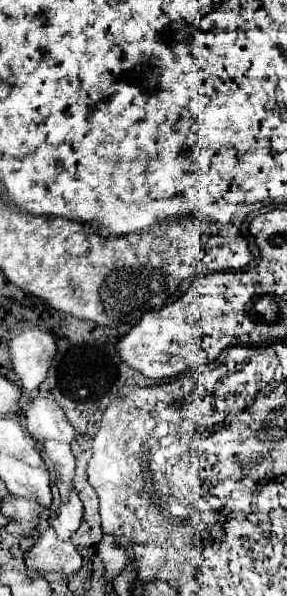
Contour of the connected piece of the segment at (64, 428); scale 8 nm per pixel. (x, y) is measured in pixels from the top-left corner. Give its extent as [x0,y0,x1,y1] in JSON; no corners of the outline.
[24,398,76,442]

